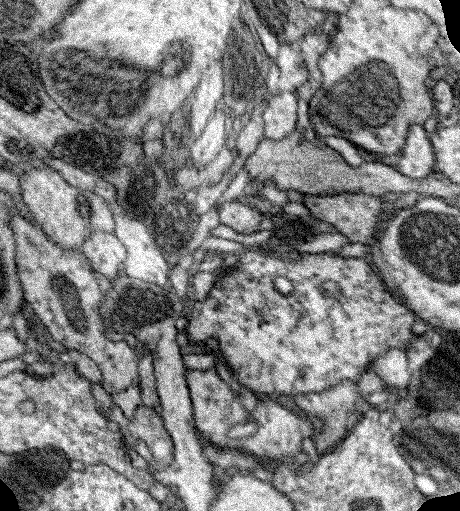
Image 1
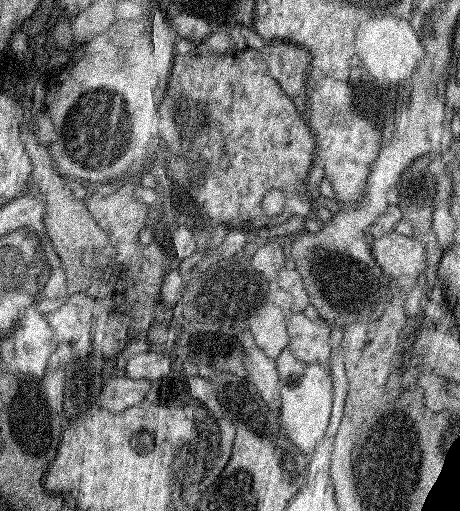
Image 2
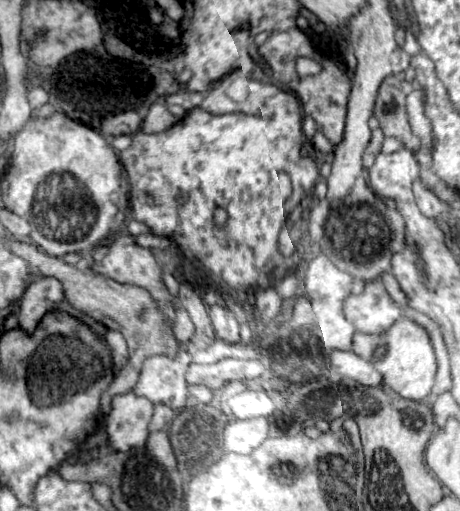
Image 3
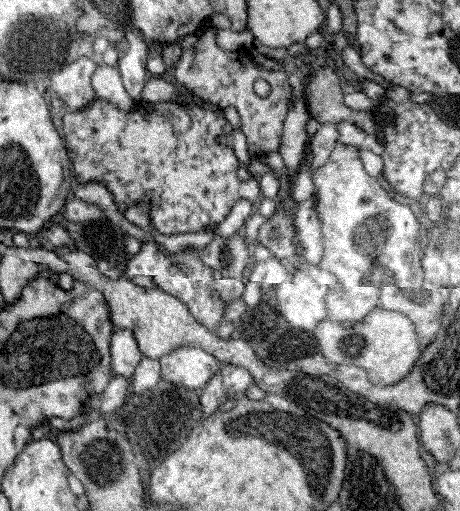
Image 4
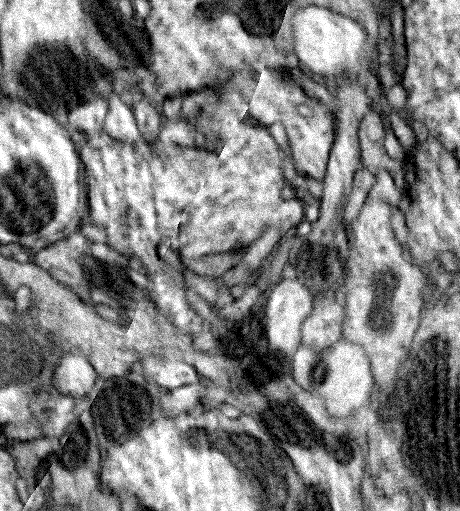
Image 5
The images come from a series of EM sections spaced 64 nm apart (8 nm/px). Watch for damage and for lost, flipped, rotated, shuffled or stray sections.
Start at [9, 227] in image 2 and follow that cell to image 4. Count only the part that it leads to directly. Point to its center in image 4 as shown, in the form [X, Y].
[15, 270]

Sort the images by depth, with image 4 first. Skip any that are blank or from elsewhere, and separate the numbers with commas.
4, 5, 1, 3, 2

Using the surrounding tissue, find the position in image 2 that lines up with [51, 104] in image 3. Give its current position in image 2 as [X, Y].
[137, 24]

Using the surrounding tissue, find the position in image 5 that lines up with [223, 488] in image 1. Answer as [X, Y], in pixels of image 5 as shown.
[334, 68]

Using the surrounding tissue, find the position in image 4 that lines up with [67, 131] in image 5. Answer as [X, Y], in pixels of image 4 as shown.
[50, 99]

